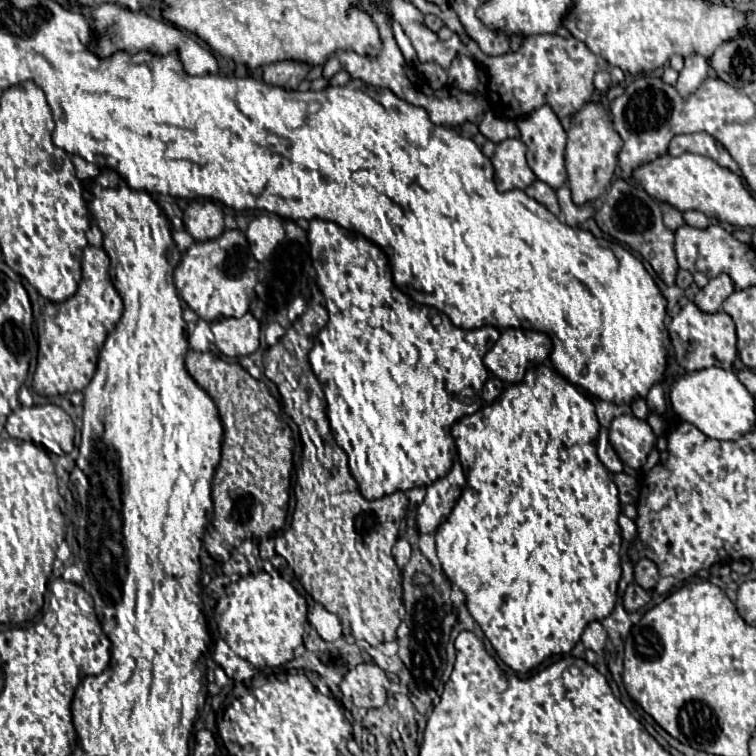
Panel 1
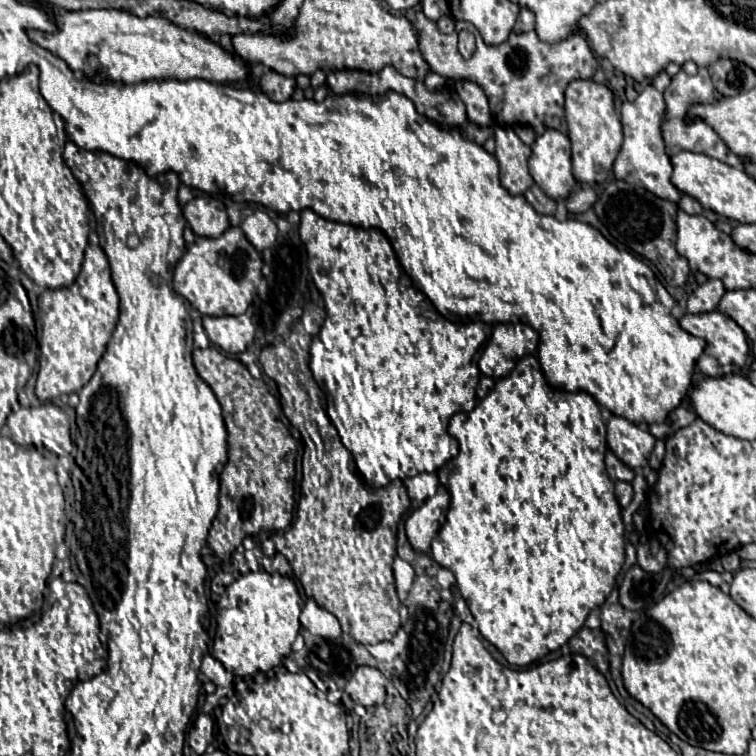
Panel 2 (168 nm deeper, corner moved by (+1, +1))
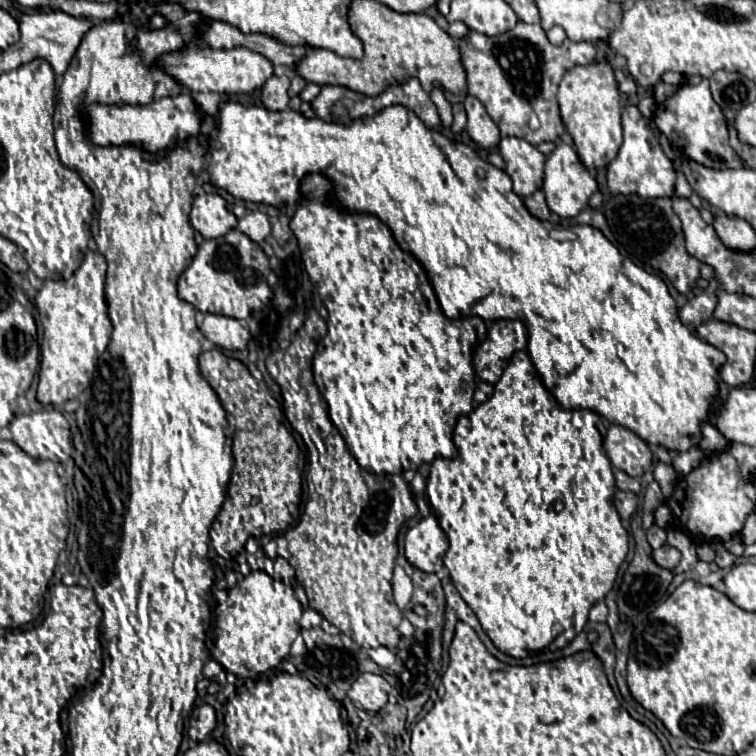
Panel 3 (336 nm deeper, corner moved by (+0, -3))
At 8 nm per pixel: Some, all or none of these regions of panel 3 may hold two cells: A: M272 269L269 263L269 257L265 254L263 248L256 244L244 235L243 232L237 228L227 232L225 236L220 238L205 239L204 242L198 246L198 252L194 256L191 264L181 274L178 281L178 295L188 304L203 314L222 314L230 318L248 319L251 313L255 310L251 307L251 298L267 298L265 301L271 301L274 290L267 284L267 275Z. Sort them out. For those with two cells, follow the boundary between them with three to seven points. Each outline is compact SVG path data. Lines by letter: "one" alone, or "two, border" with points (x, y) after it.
A: one

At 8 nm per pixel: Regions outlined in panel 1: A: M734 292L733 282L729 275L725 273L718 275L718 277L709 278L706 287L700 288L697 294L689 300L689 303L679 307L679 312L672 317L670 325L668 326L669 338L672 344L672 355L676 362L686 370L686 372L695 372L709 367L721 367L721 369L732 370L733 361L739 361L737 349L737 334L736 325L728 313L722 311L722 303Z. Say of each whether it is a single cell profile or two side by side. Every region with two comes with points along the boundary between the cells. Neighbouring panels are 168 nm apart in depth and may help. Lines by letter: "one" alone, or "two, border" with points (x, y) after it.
A: two, border (691, 300), (704, 312), (721, 310)

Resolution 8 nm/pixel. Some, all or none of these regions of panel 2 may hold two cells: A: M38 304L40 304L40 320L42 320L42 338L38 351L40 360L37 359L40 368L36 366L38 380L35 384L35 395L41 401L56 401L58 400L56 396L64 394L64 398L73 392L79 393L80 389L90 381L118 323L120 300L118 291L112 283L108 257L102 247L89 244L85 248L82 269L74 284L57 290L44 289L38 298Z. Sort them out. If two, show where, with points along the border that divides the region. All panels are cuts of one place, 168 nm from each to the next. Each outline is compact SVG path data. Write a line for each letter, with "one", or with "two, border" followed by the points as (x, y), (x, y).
A: one

